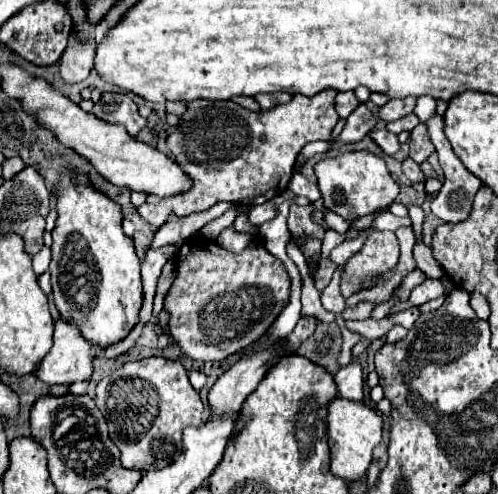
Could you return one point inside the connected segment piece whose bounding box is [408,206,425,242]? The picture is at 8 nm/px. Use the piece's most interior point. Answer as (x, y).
(417, 215)

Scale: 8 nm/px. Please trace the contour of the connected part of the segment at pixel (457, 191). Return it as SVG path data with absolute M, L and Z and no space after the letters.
M436 114L432 120L426 122L426 126L428 126L428 132L430 132L430 140L432 140L432 144L436 146L436 152L438 152L438 156L440 156L440 166L442 166L442 172L444 172L444 186L442 186L442 190L438 192L438 196L434 198L434 202L432 202L432 206L430 206L430 208L432 208L432 214L438 216L438 218L444 220L444 222L452 222L452 224L464 222L466 218L470 218L474 194L478 192L478 188L482 186L482 182L480 182L472 172L468 172L468 170L464 168L464 164L460 162L460 158L454 154L450 142L448 142L446 136L444 136L442 116Z

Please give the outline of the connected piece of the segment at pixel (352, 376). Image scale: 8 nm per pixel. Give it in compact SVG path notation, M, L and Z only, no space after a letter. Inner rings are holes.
M350 362L348 366L340 368L334 374L334 382L338 388L338 394L342 398L350 398L350 400L358 400L362 402L362 386L364 386L364 376L362 376L362 366L360 362Z

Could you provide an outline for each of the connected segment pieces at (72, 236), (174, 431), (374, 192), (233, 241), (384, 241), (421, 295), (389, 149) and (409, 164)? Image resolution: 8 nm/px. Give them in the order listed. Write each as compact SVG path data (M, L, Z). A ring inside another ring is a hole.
M64 178L56 210L58 222L52 230L54 244L50 262L56 308L62 320L78 326L90 344L108 348L124 340L138 324L138 312L144 300L140 260L132 240L122 232L120 206L98 192L88 180L74 186L70 178Z
M144 358L126 362L96 386L94 398L108 422L110 438L122 452L122 466L156 470L170 466L182 452L182 430L202 424L202 400L188 380L186 368L176 360Z
M346 152L336 158L322 160L314 166L314 172L318 176L324 206L348 222L390 206L400 192L400 186L392 180L386 162L370 152Z
M234 228L222 230L220 236L216 238L216 242L218 242L222 248L230 250L230 252L242 252L242 250L250 244L250 240L252 240L250 234L240 234L240 232L236 232Z
M366 230L368 240L364 248L348 260L342 276L342 296L348 298L360 290L360 282L366 274L384 274L398 264L398 240L394 232Z
M428 278L424 284L420 284L412 290L409 300L412 304L416 304L416 301L418 304L422 304L422 302L430 301L446 293L446 288L439 279Z
M386 128L370 132L370 138L372 138L372 140L380 146L380 150L382 150L384 154L388 154L388 156L392 156L392 154L396 154L396 152L400 150L398 136L396 136L396 134L390 134Z
M404 158L404 160L402 160L402 172L404 172L404 176L406 176L410 182L426 180L424 174L422 174L422 170L420 170L420 166L418 166L414 160L410 160L410 158Z

